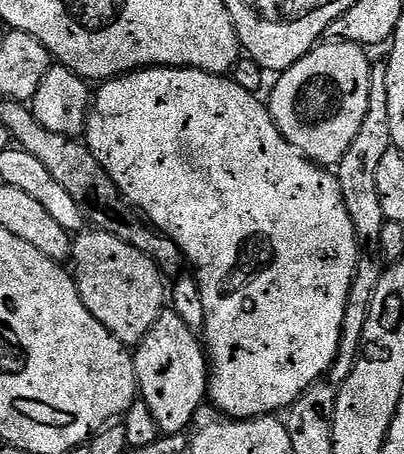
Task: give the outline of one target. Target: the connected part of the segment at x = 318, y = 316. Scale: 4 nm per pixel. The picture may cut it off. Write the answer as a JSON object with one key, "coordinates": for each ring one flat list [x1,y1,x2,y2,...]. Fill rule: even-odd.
{"coordinates":[[152,67,136,69,134,73,125,73,122,77,112,77,111,80,102,82,98,89,93,97,91,111,87,115,87,148,101,163,101,167,106,169,123,196,181,250,186,264,195,268,195,282,207,290,201,295,201,333,205,338,205,352,209,358,210,404,215,404,227,419,270,417,290,410,292,403,310,385,322,382,335,364,339,354,339,339,343,334,345,307,349,303,349,291,361,264,361,239,355,234,353,219,345,207,338,176,330,168,316,165,314,161,307,160,302,153,297,152,275,126,270,108,264,102,262,105,256,94,242,89,230,76,186,67],[267,284,271,284,271,293,263,293,262,285]]}

